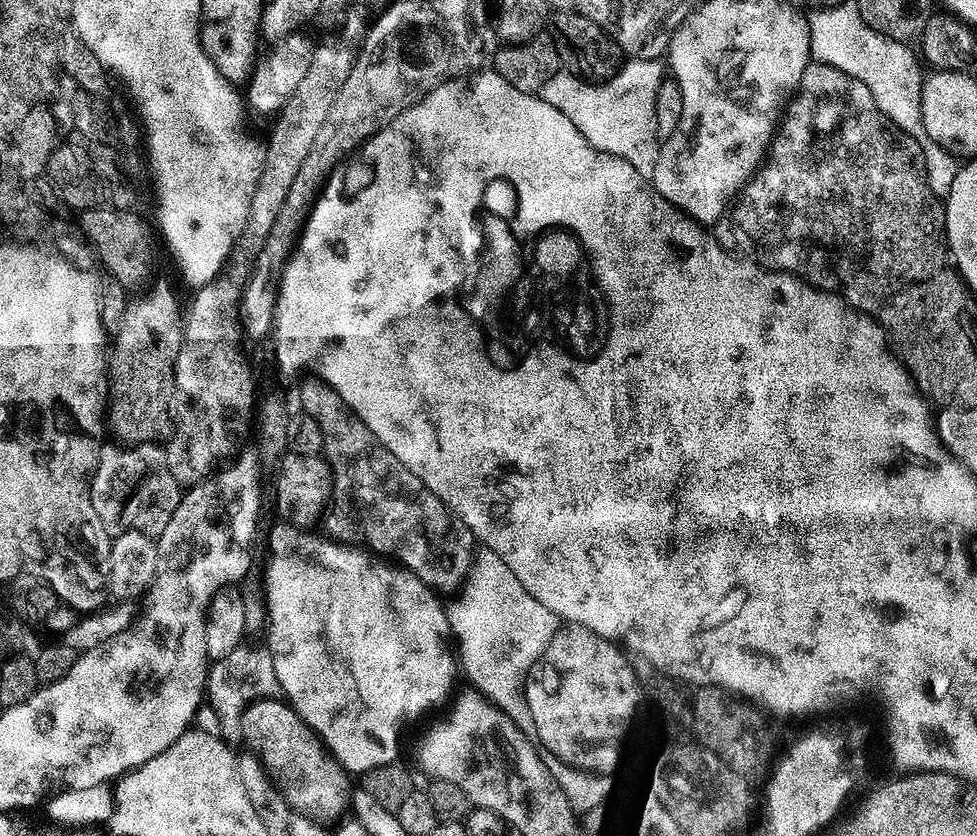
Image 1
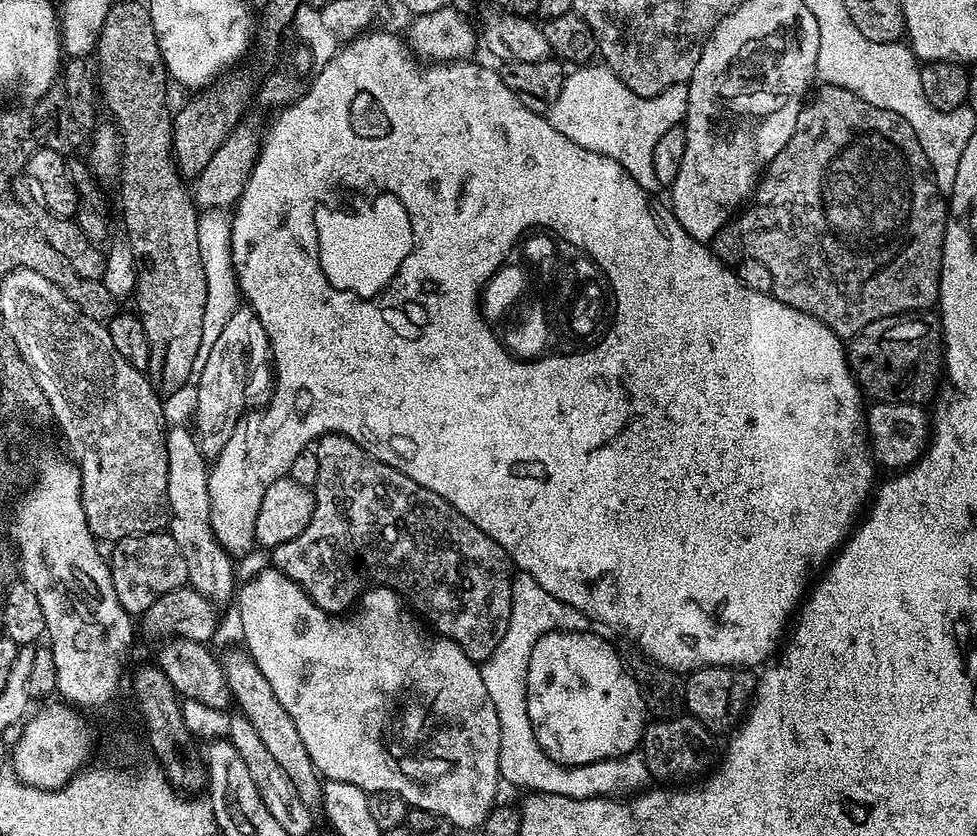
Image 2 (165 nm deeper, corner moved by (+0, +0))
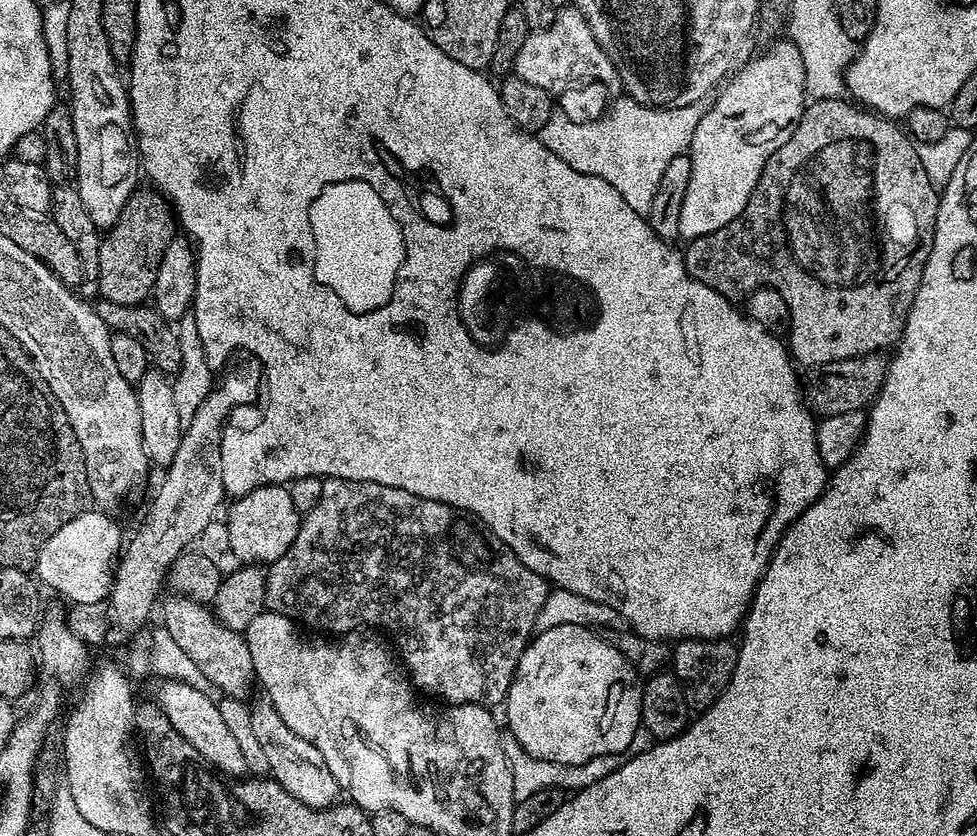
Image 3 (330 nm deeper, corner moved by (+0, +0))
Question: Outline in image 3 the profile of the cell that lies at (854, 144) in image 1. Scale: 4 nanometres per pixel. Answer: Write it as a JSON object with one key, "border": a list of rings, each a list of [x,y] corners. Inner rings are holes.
{"border":[[[844,98],[812,100],[805,107],[800,119],[796,121],[788,141],[778,150],[774,150],[774,154],[770,154],[750,194],[750,202],[746,202],[746,210],[742,210],[742,214],[738,214],[734,222],[722,226],[722,230],[714,230],[714,234],[702,234],[696,240],[687,241],[688,249],[685,247],[682,252],[684,265],[689,274],[698,282],[718,290],[729,298],[737,298],[736,296],[744,298],[749,292],[765,286],[778,290],[778,294],[786,298],[788,307],[790,337],[792,336],[790,352],[801,365],[804,363],[823,366],[846,358],[876,354],[884,350],[880,348],[886,347],[887,344],[895,345],[899,341],[914,298],[918,294],[918,286],[924,277],[924,263],[928,260],[934,242],[932,231],[936,229],[936,211],[940,208],[938,190],[932,185],[930,178],[926,178],[922,158],[918,158],[917,145],[910,139],[909,133],[901,125],[900,129],[895,119],[865,110],[845,100]]]}

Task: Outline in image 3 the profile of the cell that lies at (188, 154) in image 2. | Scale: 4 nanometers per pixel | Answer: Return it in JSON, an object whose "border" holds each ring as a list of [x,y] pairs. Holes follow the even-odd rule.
{"border":[[[152,190],[133,192],[118,222],[112,225],[100,242],[98,274],[100,292],[105,296],[105,301],[108,304],[143,305],[151,297],[152,287],[156,285],[162,254],[166,254],[166,246],[170,246],[177,232],[178,224],[173,209],[163,195]]]}

